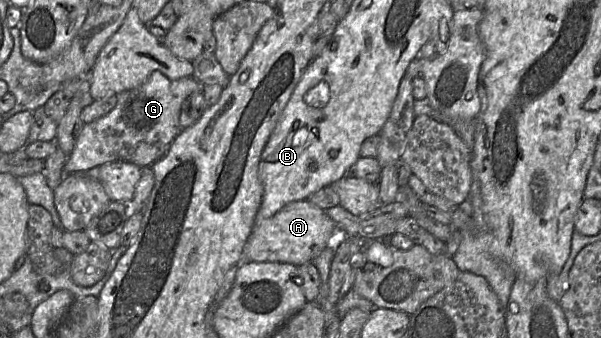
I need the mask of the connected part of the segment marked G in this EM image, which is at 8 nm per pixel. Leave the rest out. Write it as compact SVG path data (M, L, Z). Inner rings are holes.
M153 71L141 85L118 93L115 107L106 115L84 123L73 151L66 159L65 174L85 173L93 167L113 161L127 161L151 167L165 156L171 142L180 133L183 101L194 92L203 92L203 84L193 76L171 80Z

